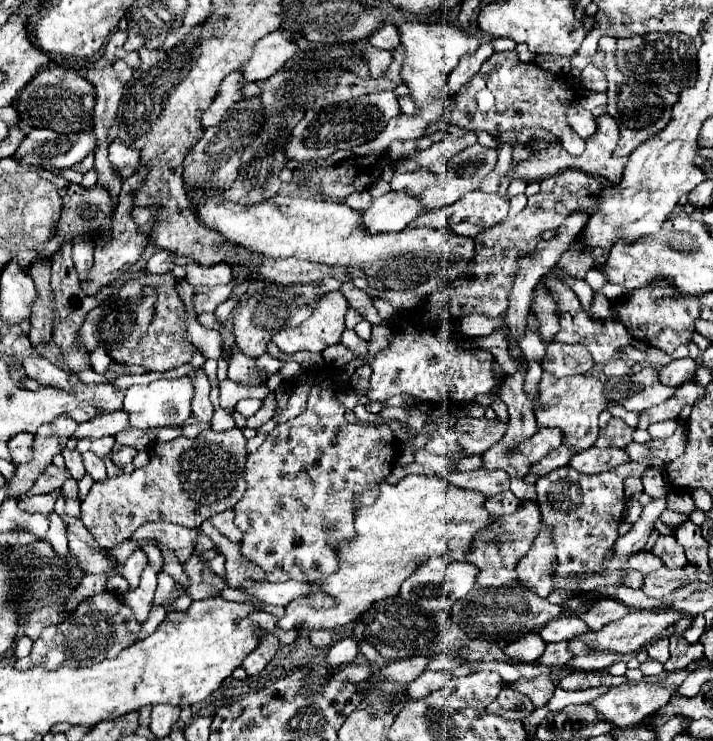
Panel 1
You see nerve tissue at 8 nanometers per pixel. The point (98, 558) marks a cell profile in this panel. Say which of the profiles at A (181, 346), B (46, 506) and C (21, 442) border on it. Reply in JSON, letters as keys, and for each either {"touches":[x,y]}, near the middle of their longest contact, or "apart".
{"A":"apart","B":"apart","C":"apart"}

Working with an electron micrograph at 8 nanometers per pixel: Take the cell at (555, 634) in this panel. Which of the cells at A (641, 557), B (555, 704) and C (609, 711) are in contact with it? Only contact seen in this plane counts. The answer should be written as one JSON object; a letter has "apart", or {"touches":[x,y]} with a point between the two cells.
{"A":"apart","B":"apart","C":"apart"}

